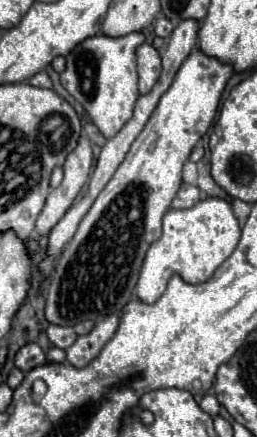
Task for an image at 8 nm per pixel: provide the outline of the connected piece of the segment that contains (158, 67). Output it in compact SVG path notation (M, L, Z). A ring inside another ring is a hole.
M144 43L138 47L136 51L138 57L138 91L140 95L150 93L150 89L154 87L154 83L158 81L158 75L162 71L162 61L160 61L160 53Z

